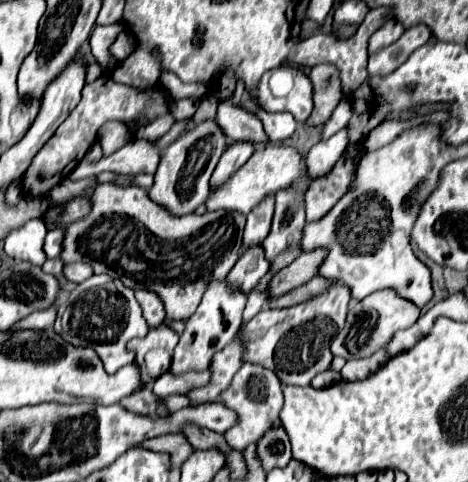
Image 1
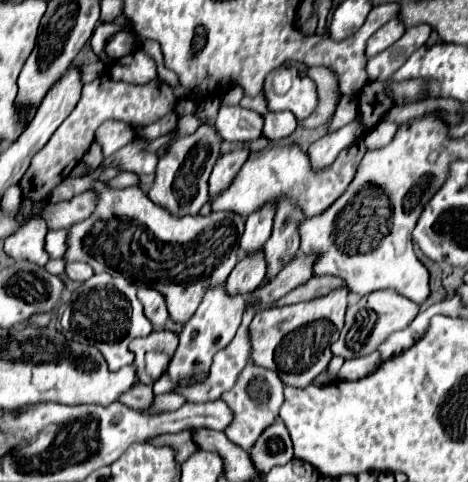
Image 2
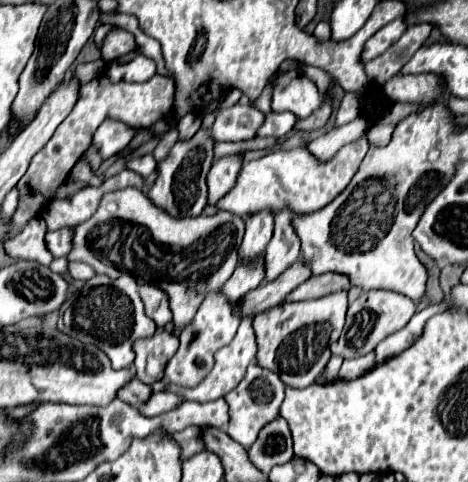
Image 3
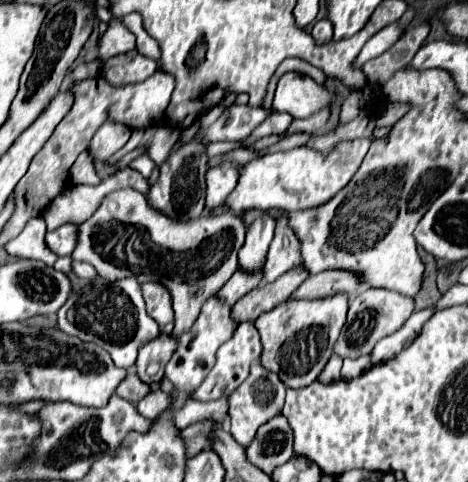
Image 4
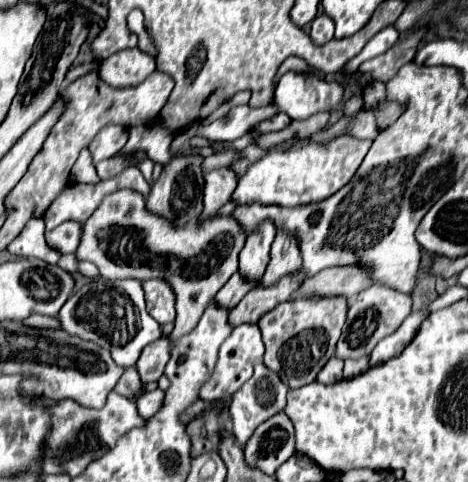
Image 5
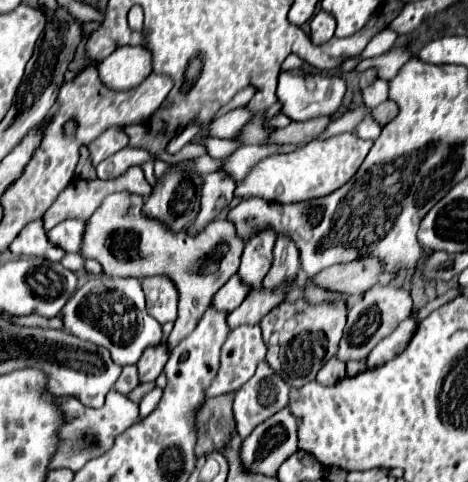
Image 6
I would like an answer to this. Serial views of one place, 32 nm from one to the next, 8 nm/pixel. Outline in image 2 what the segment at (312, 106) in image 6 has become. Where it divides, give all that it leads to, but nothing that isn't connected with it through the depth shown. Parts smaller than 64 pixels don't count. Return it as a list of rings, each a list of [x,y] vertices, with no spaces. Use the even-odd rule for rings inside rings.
[[[298,74],[288,94],[278,96],[272,90],[264,90],[264,98],[268,102],[268,110],[272,112],[290,110],[296,116],[296,120],[304,120],[316,108],[316,86],[306,74]]]

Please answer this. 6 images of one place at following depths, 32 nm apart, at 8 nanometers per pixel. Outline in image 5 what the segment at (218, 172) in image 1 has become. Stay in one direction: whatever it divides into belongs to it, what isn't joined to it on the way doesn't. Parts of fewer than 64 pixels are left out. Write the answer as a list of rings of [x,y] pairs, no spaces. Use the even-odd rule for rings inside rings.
[[[218,168],[206,172],[206,186],[204,186],[204,212],[200,218],[216,216],[218,208],[230,202],[230,196],[236,188],[238,176],[232,168]]]

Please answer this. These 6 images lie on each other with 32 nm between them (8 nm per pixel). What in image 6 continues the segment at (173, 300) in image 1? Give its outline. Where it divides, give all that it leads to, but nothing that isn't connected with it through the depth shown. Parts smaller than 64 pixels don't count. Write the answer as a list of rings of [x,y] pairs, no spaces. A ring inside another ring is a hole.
[[[110,194],[86,222],[80,256],[86,260],[96,260],[102,266],[102,272],[114,278],[168,276],[180,292],[178,318],[166,340],[168,348],[174,348],[196,328],[200,316],[212,304],[212,296],[220,290],[220,286],[238,272],[244,242],[240,236],[236,236],[236,228],[232,228],[232,222],[226,218],[218,218],[216,222],[212,220],[212,224],[206,224],[206,228],[198,234],[190,234],[188,228],[172,232],[168,226],[164,226],[164,222],[144,216],[142,206],[144,198],[140,194]]]

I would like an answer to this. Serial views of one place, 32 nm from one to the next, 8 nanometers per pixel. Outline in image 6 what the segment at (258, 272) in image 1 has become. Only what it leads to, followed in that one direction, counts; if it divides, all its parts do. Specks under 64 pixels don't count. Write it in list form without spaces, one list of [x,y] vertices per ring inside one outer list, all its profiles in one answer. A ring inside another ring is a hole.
[[[234,274],[216,294],[212,300],[212,306],[216,306],[218,310],[230,312],[234,308],[238,308],[238,304],[242,304],[244,296],[250,292],[250,288],[240,280],[238,274]]]

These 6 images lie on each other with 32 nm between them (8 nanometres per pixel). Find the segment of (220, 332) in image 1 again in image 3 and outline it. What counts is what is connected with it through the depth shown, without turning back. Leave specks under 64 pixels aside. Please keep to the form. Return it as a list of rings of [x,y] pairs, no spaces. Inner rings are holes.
[[[222,290],[208,292],[208,296],[200,304],[196,316],[192,318],[192,322],[180,332],[180,348],[166,366],[166,378],[170,382],[174,382],[178,386],[194,388],[212,370],[214,352],[220,350],[224,344],[228,344],[228,340],[232,340],[232,336],[236,334],[236,328],[240,324],[240,314],[234,312],[234,304],[230,304],[230,302],[232,300],[224,298]]]

